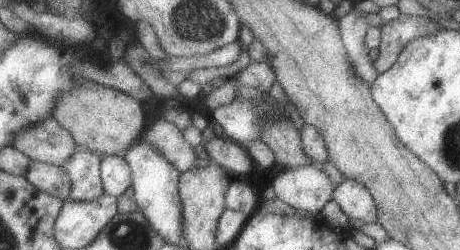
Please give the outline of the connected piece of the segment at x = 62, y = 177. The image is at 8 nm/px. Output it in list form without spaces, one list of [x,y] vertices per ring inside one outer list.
[[[32,160],[26,177],[30,183],[35,184],[42,191],[46,191],[64,202],[70,199],[72,180],[63,166]]]

